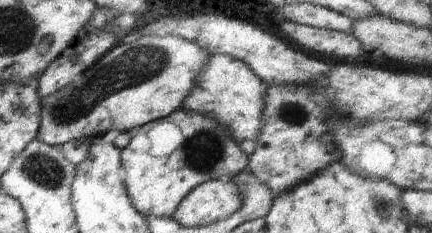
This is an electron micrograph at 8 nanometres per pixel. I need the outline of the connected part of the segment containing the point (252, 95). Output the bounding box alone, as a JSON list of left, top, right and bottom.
[181,55,266,155]

